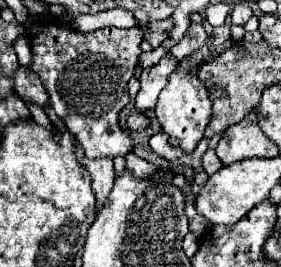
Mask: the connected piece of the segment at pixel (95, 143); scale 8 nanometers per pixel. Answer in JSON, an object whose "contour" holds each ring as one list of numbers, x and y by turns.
{"contour":[[35,17,27,33,31,43,31,69,39,75,53,111,65,121,69,131,77,137,85,157,97,159,105,155,127,155,133,143,127,131,119,125,119,111,129,103,127,83,135,75,137,59,141,55,143,29,97,29,79,33,59,17]]}

